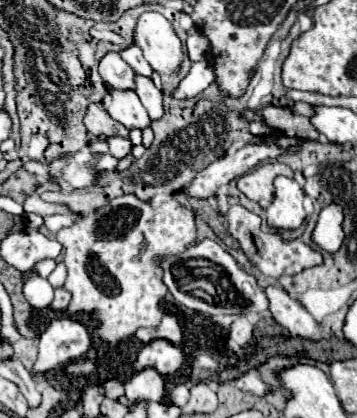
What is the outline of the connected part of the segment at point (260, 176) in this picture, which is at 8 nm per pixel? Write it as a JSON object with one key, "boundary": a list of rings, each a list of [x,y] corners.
{"boundary":[[[268,162],[260,168],[254,168],[252,172],[240,176],[236,180],[238,190],[244,192],[250,200],[262,204],[264,208],[272,202],[272,180],[278,176],[292,176],[292,170],[282,162]]]}

